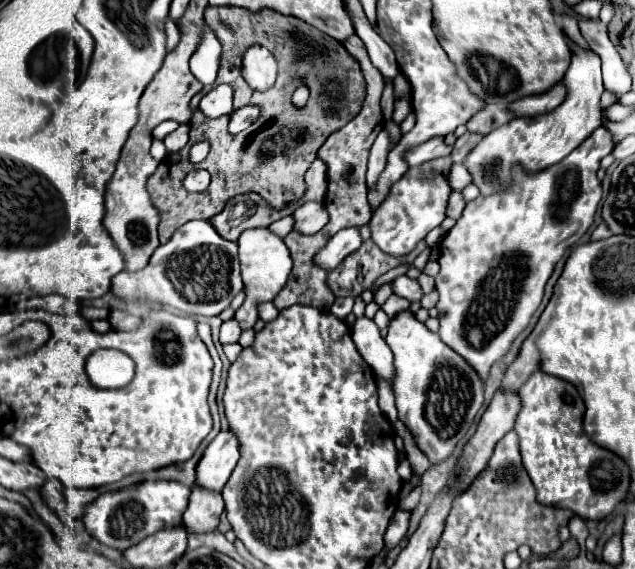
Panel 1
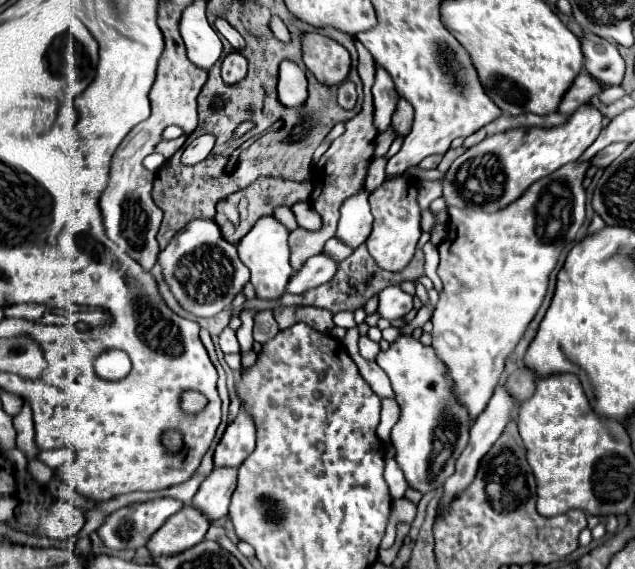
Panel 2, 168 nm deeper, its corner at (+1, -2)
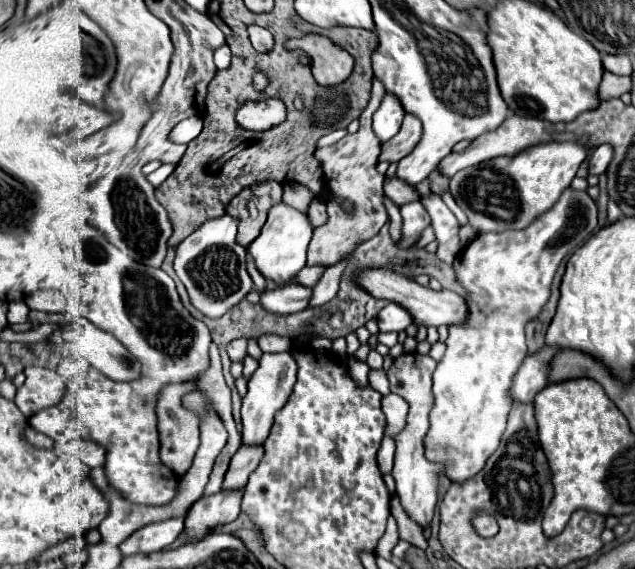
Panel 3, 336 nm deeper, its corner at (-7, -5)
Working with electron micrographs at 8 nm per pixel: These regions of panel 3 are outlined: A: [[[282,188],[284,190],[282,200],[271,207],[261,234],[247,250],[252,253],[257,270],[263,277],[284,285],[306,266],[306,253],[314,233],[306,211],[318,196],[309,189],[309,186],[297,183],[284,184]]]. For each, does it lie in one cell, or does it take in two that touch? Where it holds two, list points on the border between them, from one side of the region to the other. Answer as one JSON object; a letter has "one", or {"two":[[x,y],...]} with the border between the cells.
{"A":{"two":[[281,200],[293,206],[305,212]]}}

